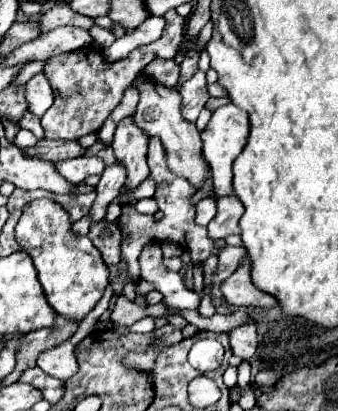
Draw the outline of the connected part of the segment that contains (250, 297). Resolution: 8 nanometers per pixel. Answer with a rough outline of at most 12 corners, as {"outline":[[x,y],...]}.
{"outline":[[244,257],[236,273],[222,283],[230,305],[274,307],[278,299],[260,291]]}

